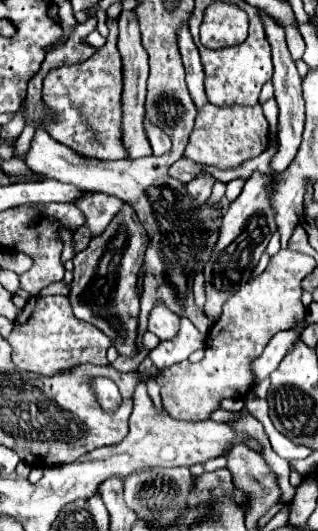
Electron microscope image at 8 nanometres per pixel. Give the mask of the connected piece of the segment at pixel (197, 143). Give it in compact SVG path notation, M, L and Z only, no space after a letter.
M213 104L203 106L203 110L195 118L195 128L189 136L189 144L185 148L185 156L215 168L235 168L245 158L255 158L267 148L267 120L261 112L261 106L227 106L217 108Z

